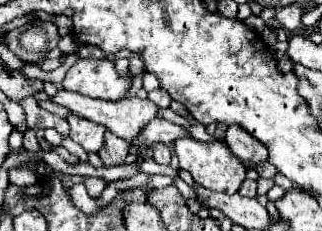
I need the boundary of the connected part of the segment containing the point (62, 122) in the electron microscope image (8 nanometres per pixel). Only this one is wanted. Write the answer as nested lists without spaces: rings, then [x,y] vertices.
[[[34,97],[24,99],[24,101],[22,101],[22,107],[24,107],[24,111],[26,111],[26,119],[28,119],[28,127],[30,127],[30,129],[40,131],[40,129],[52,127],[52,129],[56,129],[60,135],[68,135],[68,131],[70,131],[68,121],[66,121],[66,119],[60,119],[58,115],[48,113],[46,109],[42,109]]]

